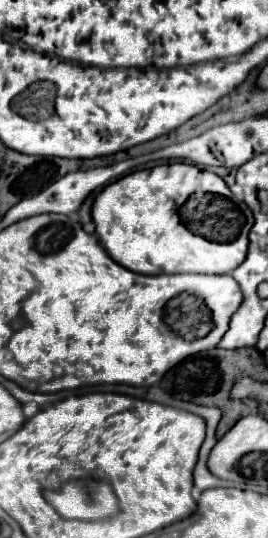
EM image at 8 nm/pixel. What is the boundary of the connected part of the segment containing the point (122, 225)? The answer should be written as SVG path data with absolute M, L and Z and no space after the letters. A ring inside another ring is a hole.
M184 162L164 163L154 166L154 168L136 170L136 172L129 173L128 176L124 176L124 178L117 179L116 182L108 184L94 200L92 220L96 224L96 234L102 242L102 246L108 250L108 254L120 266L124 266L132 272L138 272L138 274L184 274L184 272L228 274L236 266L240 266L246 258L248 226L242 230L242 218L238 218L238 206L234 206L234 200L226 198L226 196L232 196L232 192L228 190L228 186L224 184L224 180L218 174L202 170L194 164ZM184 200L200 202L200 206L204 206L204 202L206 202L208 204L208 218L212 216L212 212L216 214L216 228L208 226L208 234L202 234L202 236L196 236L202 230L190 228L190 230L194 230L194 234L192 234L180 222L180 216L178 216L178 208L184 204Z

